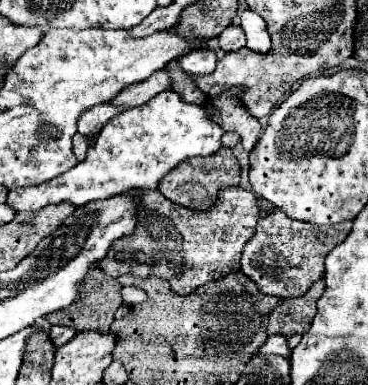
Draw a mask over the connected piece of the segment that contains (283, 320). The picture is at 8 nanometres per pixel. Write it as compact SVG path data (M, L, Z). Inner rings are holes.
M319 279L311 285L311 289L303 295L303 297L295 297L295 299L283 299L277 307L275 313L271 313L269 317L269 325L267 325L267 333L269 335L285 335L291 337L295 333L307 333L315 313L317 313L317 299L323 295L325 289L325 281Z

